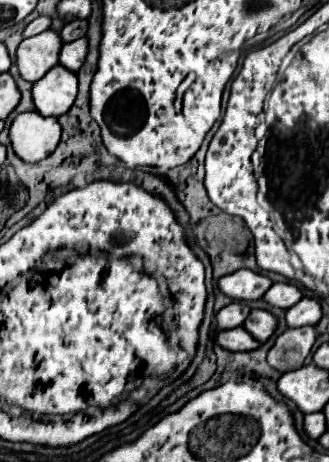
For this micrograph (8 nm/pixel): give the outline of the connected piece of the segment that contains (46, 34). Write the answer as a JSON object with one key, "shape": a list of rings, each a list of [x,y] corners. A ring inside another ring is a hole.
{"shape":[[[42,31],[40,35],[24,39],[16,49],[16,65],[20,77],[26,81],[38,81],[46,75],[56,63],[62,41],[56,31]]]}

